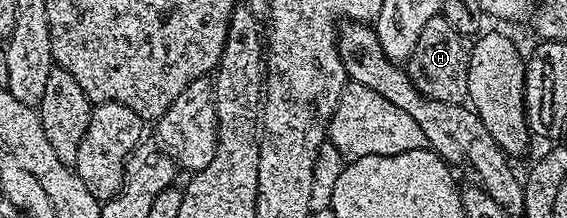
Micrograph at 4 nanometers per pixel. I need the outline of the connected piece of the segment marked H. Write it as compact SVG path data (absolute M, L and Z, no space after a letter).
M436 16L428 19L424 31L420 31L420 40L416 42L414 56L408 62L410 80L414 86L430 101L466 105L468 91L468 63L474 46L471 38L465 37L448 19Z

